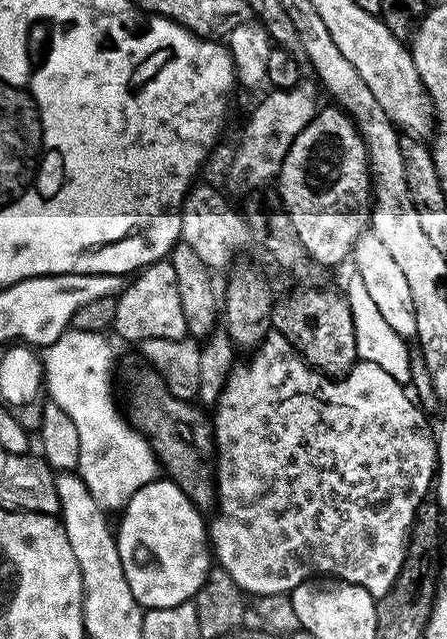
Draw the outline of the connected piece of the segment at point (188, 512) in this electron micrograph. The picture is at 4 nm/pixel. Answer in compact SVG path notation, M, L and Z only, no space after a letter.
M157 477L127 500L120 516L122 520L116 523L118 552L124 565L124 573L128 577L128 589L132 589L132 597L136 597L138 606L143 609L171 607L193 600L204 585L206 575L212 566L208 523L203 512L195 509L192 501L184 497L184 493L170 478Z

